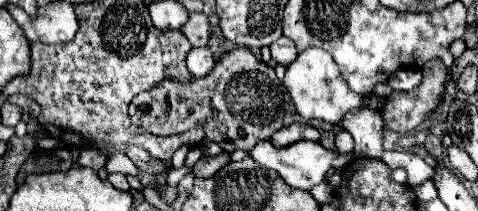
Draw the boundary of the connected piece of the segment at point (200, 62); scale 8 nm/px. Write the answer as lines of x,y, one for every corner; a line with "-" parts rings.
192,48
186,56
186,64
192,76
206,76
214,64
214,56
210,48

